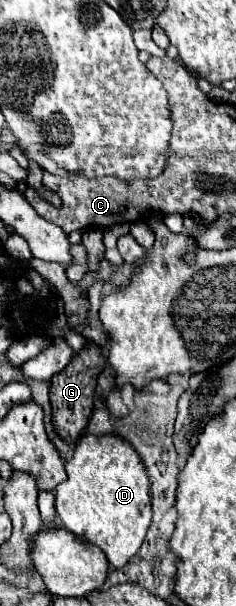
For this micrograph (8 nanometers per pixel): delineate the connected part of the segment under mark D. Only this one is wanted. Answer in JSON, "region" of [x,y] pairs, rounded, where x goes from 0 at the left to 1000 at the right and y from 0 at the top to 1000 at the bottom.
{"region":[[[356,716],[339,729],[322,733],[314,752],[280,762],[280,782],[288,792],[237,802],[237,848],[246,861],[297,875],[305,881],[373,891],[381,898],[407,898],[449,914],[458,927],[483,937],[517,937],[551,927],[551,921],[593,908],[610,898],[619,878],[636,871],[636,795],[610,776],[610,766],[568,739],[551,739],[534,729],[517,729],[483,716],[398,719]]]}

